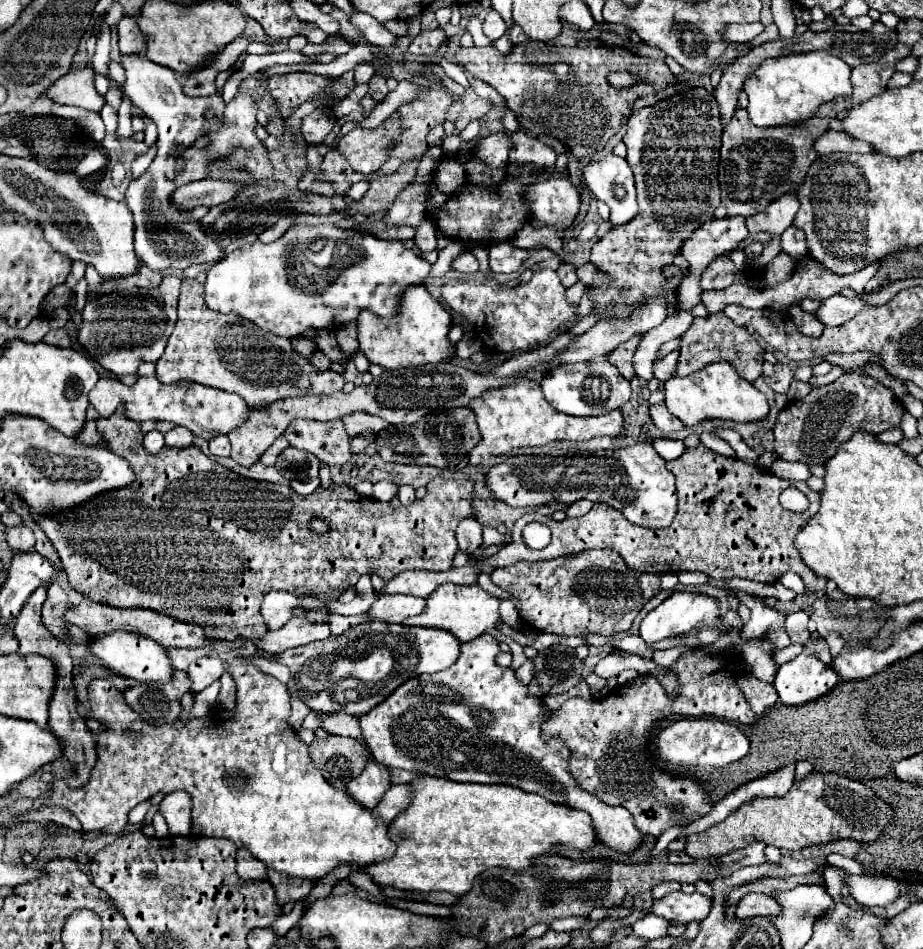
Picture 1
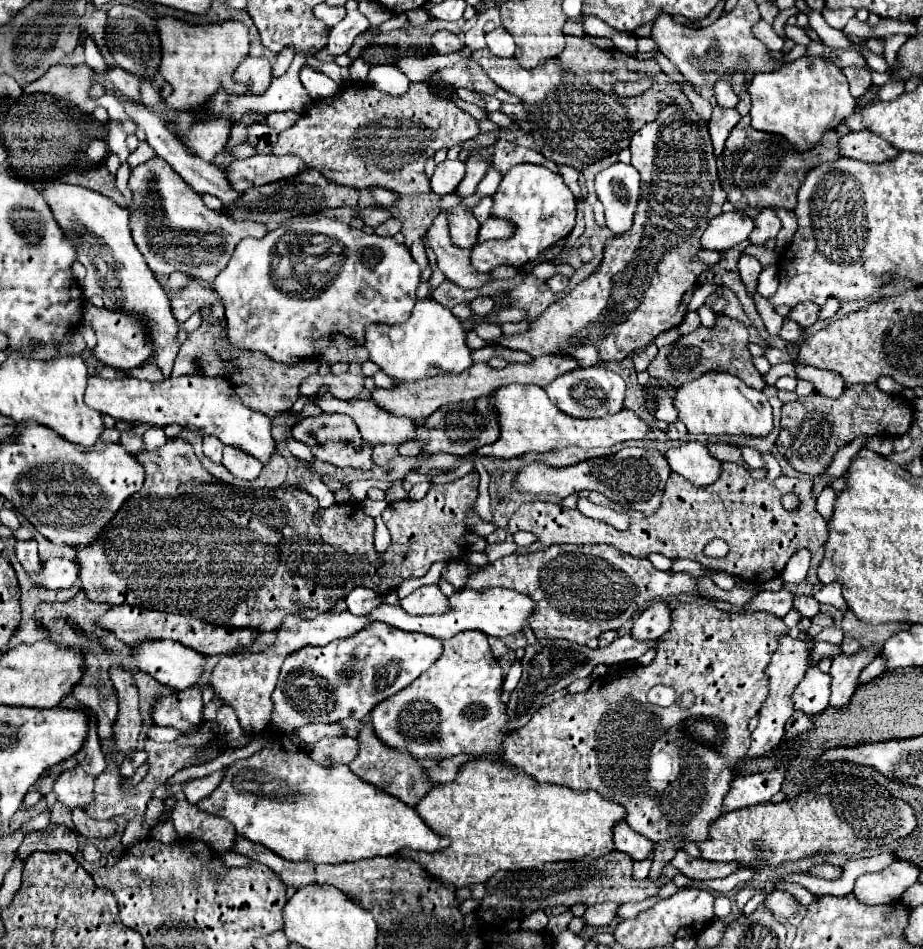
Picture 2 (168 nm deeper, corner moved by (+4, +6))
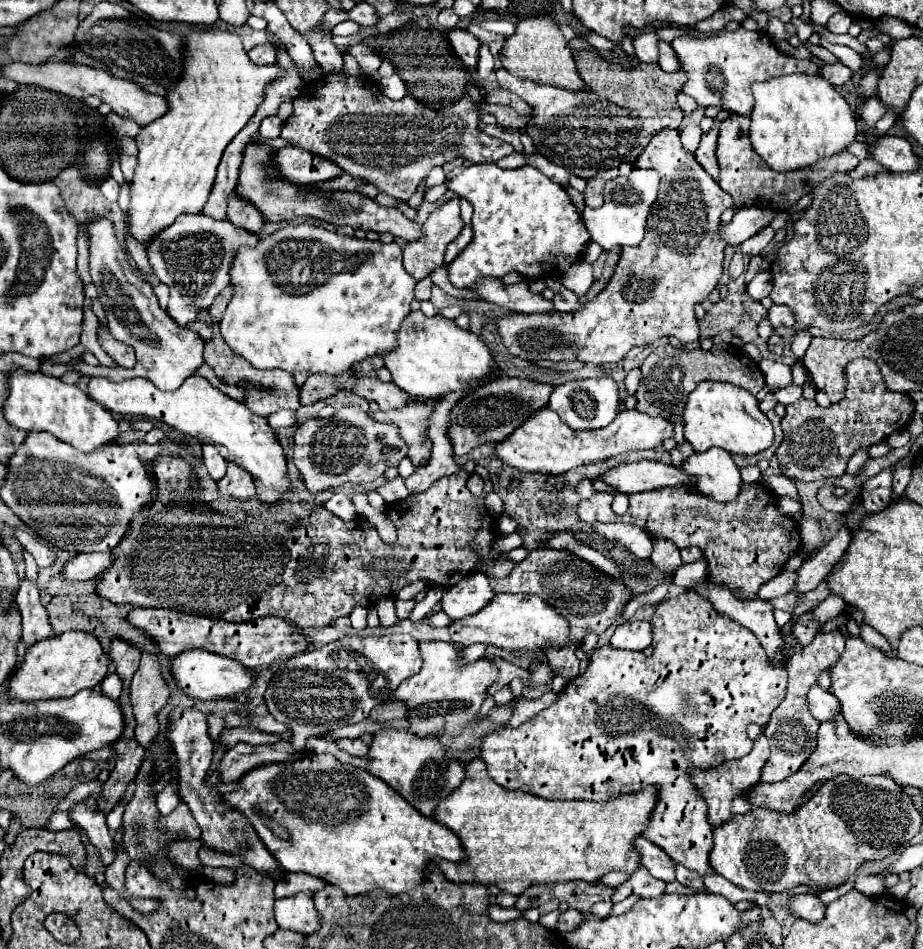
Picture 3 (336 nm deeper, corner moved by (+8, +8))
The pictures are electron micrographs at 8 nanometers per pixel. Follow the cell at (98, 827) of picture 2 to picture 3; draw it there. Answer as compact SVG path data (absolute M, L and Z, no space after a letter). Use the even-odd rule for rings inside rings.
M144 759L136 776L136 793L132 799L140 799L140 801L130 801L126 805L126 811L124 811L124 821L126 823L134 823L134 821L142 821L142 833L138 837L134 837L132 831L124 831L124 849L116 849L116 859L110 867L106 867L106 883L116 889L120 893L120 897L128 899L130 905L138 911L138 913L154 913L156 911L156 899L142 899L142 897L128 897L128 893L124 891L124 873L126 873L126 867L130 861L140 861L142 865L152 865L154 869L154 877L158 879L164 879L168 881L168 885L172 885L172 889L176 891L184 891L184 869L178 867L178 865L168 865L168 855L166 855L166 847L172 843L172 841L180 841L180 839L198 839L200 837L200 827L196 823L196 819L192 817L188 805L178 805L170 815L160 815L156 807L156 797L152 794L153 778L151 777L151 771L153 770L153 764L150 759Z

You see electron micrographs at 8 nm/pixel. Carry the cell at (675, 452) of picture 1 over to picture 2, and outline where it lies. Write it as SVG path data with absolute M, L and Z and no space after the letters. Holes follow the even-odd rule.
M698 441L680 443L680 447L668 449L666 459L672 471L680 473L694 485L710 485L720 475L720 461Z

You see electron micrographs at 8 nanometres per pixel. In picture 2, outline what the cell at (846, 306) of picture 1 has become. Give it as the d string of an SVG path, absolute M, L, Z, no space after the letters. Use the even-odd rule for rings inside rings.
M800 303L796 307L792 307L790 311L790 319L798 321L802 327L810 327L818 321L818 313L820 313L820 305L816 303Z

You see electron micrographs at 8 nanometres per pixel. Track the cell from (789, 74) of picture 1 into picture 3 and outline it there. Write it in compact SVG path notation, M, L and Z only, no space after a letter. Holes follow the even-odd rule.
M792 73L772 81L754 83L756 99L750 115L752 149L766 161L770 169L780 173L806 169L824 157L832 157L848 149L858 135L858 121L846 99L820 75Z

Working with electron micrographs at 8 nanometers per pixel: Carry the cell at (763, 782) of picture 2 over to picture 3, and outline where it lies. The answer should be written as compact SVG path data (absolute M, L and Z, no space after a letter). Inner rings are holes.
M840 629L818 631L814 635L814 639L802 647L800 653L790 655L788 661L784 663L784 669L790 675L788 693L786 693L786 699L782 701L782 705L772 713L770 723L764 727L764 735L770 741L770 759L762 767L762 777L760 777L762 781L776 783L776 781L782 781L784 777L792 775L816 747L816 733L818 733L820 723L810 715L806 695L808 695L808 689L818 683L818 677L822 675L822 671L826 671L840 657L842 651L844 651L844 635L840 633Z

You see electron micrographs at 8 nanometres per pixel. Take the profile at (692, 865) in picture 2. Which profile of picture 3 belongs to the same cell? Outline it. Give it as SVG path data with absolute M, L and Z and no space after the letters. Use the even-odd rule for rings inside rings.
M676 865L676 881L686 885L686 887L694 887L696 891L706 891L702 877L698 873L686 869L684 865Z

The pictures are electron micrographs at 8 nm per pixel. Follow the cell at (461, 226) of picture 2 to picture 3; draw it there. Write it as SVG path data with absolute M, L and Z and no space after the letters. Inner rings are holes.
M458 199L436 207L422 227L424 237L420 241L406 243L404 247L404 269L414 279L424 279L434 267L442 265L446 245L462 231L464 223L460 219Z

